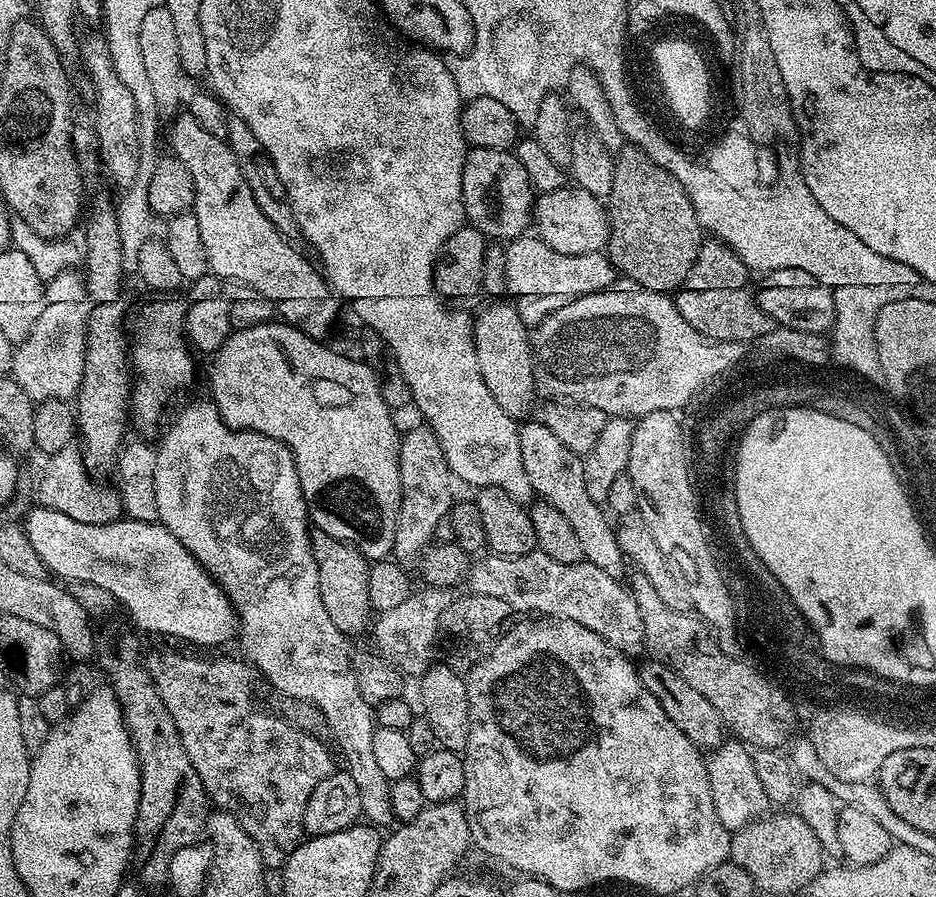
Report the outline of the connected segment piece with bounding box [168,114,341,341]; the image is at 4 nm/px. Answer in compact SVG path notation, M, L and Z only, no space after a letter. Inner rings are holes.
M187 114L177 115L171 123L173 124L168 132L168 144L172 148L169 149L171 155L178 157L186 166L186 170L190 170L190 178L194 178L194 211L198 218L202 242L206 245L206 258L211 275L220 277L224 282L254 286L258 294L266 294L266 298L270 298L283 323L292 324L308 336L323 341L324 335L335 326L336 315L341 308L323 271L315 263L312 265L302 253L296 252L295 246L277 230L274 222L270 222L270 218L266 218L266 214L258 210L258 202L254 202L254 194L250 186L246 186L246 178L242 178L236 155L225 137L202 130L202 126L198 126L198 122L194 122L194 118Z

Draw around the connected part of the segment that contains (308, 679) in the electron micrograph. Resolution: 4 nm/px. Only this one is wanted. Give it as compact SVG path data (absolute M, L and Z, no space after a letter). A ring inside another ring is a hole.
M205 402L205 404L192 404L189 408L184 409L180 417L173 422L168 428L168 433L164 436L164 441L158 444L156 448L157 454L157 466L154 467L154 497L157 503L157 521L163 528L170 530L170 534L174 534L174 538L178 538L178 542L182 542L182 546L186 546L186 550L190 550L190 554L194 554L194 558L198 561L202 567L209 572L212 577L215 578L217 584L220 585L221 590L228 595L228 601L232 604L232 608L236 611L236 619L238 621L238 641L240 640L240 648L244 653L242 653L243 659L247 663L251 664L253 669L257 673L260 672L281 692L284 696L293 696L296 700L305 700L308 704L313 704L318 711L324 714L325 720L328 722L328 728L332 731L332 736L336 739L335 747L338 749L340 747L340 752L344 755L343 767L350 774L350 778L354 778L354 783L358 785L358 796L360 798L360 811L362 813L363 819L365 821L371 822L373 825L381 826L380 824L393 823L394 817L392 814L392 803L390 802L390 790L388 789L389 781L384 779L381 768L378 766L378 761L374 758L374 746L372 745L372 739L376 733L378 727L377 721L374 719L374 708L366 702L366 698L362 698L362 693L358 690L358 682L356 681L356 669L354 667L353 657L348 657L348 644L349 641L345 636L341 634L338 630L338 626L334 626L334 622L330 622L330 614L326 614L326 606L322 606L322 594L318 590L318 562L314 562L314 554L312 553L312 532L310 531L310 521L308 519L308 507L304 501L304 495L302 494L302 486L298 482L298 470L296 469L296 463L292 457L292 451L286 447L282 442L278 442L274 438L270 438L266 434L258 434L257 432L240 432L237 428L231 428L226 426L226 422L218 414L215 404L211 402Z

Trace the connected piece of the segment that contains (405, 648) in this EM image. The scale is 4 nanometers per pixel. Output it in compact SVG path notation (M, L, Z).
M427 586L413 591L412 595L406 598L406 602L402 602L398 606L394 606L394 610L386 610L379 613L374 620L374 628L376 624L376 648L375 651L395 666L398 671L408 678L419 678L423 672L430 667L434 662L432 656L432 647L437 647L438 644L438 629L440 619L446 610L446 606L451 604L454 596L451 591L443 588L430 588Z

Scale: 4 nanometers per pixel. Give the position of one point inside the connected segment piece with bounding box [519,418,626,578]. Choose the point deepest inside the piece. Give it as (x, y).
(555, 473)

